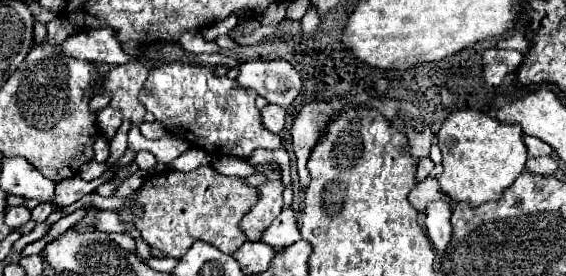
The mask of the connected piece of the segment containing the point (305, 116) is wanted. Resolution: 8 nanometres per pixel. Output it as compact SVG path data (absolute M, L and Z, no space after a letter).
M333 99L333 101L313 101L299 107L299 117L291 127L291 135L293 135L293 151L297 155L297 173L299 173L301 189L307 189L311 181L311 175L305 167L311 149L315 147L317 139L323 135L329 117L343 111L343 105L345 103L341 99Z

